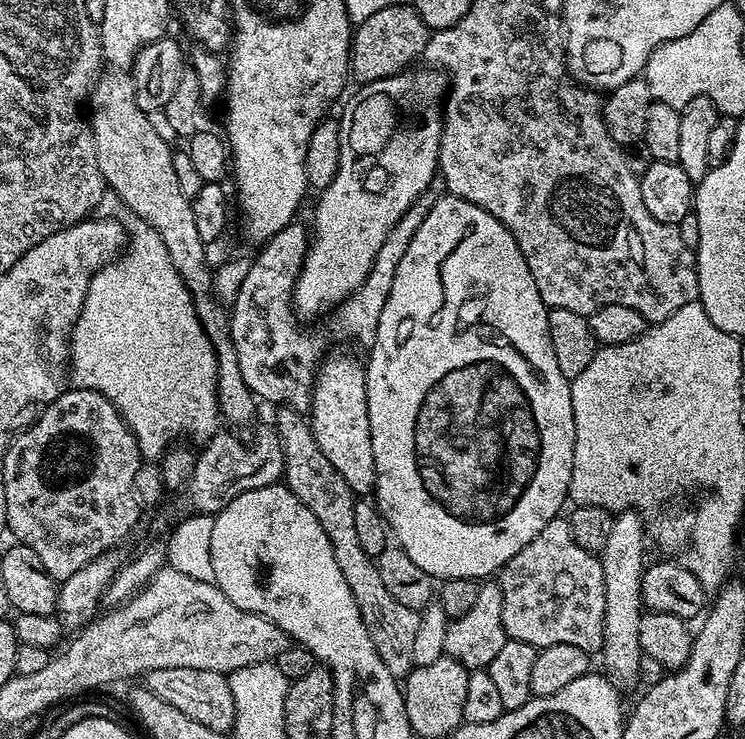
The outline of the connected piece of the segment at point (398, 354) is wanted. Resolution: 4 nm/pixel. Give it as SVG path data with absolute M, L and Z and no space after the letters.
M451 194L441 195L430 210L430 214L426 214L422 226L418 226L418 230L414 234L414 238L410 242L406 254L402 254L402 262L398 262L398 274L394 274L394 286L390 286L390 298L386 298L386 306L382 306L382 318L378 318L378 334L374 338L374 346L367 353L367 356L368 417L370 418L370 438L374 446L374 462L376 463L374 503L380 509L380 513L382 513L384 519L388 521L388 526L395 543L399 547L404 548L406 554L410 554L411 560L418 566L422 566L422 570L426 570L426 574L430 574L433 578L439 578L441 581L448 579L476 580L477 578L491 577L488 576L491 572L492 575L499 573L500 569L504 567L504 564L510 562L510 558L514 558L514 554L518 554L518 550L522 550L522 546L529 544L539 534L542 526L546 526L546 522L557 519L561 515L560 507L563 506L564 500L566 504L566 501L569 499L568 487L570 486L570 478L572 477L574 438L576 437L576 431L574 430L574 410L572 409L572 386L569 380L562 374L562 370L558 370L558 362L554 359L554 346L550 346L548 308L538 294L538 286L534 286L534 274L530 274L530 266L526 266L526 258L522 258L522 250L518 250L518 242L512 236L512 232L506 230L506 226L502 226L502 222L498 222L498 218L494 218L478 205L466 202L462 198Z

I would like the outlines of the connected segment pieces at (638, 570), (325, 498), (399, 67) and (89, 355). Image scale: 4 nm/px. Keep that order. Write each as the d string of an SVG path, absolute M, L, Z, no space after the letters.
M625 510L615 517L610 526L610 538L606 550L598 553L606 586L606 610L604 611L604 668L609 680L621 689L627 690L639 681L639 658L641 655L638 642L638 622L642 615L641 578L644 576L644 524L640 521L641 513Z
M281 407L276 416L274 429L280 438L284 450L283 483L318 518L322 530L326 530L326 538L330 538L330 546L334 546L334 559L342 575L346 577L346 586L350 586L350 594L354 594L354 602L358 602L358 610L362 614L362 622L366 622L366 630L374 642L374 650L378 650L378 658L386 662L386 670L397 678L403 678L414 667L414 637L418 631L420 613L400 605L386 591L386 585L378 574L378 566L374 557L366 554L358 543L358 533L354 531L354 506L357 497L352 488L330 466L330 458L318 450L318 442L312 433L309 417L292 408Z
M397 2L394 6L386 6L382 10L378 10L378 14L370 14L370 18L366 18L362 21L361 24L355 25L353 34L352 34L352 50L350 53L350 76L351 79L354 81L357 80L357 85L363 86L366 84L373 84L375 80L389 80L392 76L400 76L403 73L403 68L411 69L413 65L412 63L415 60L419 61L424 54L424 48L428 44L428 38L430 35L430 29L424 25L422 22L422 18L418 15L415 8L412 7L411 3L408 2Z
M133 219L126 228L126 251L124 257L113 259L104 265L100 271L92 275L92 281L88 287L88 293L84 299L84 305L80 311L80 317L70 329L72 335L72 381L77 388L89 388L98 394L105 396L109 402L120 411L120 416L128 423L128 429L134 434L134 438L140 447L141 457L145 461L159 461L170 445L179 436L189 436L192 440L207 441L218 432L222 424L220 404L216 400L216 351L210 342L210 338L204 333L204 327L200 319L196 317L196 307L192 301L192 292L184 285L178 270L174 270L174 262L170 262L170 254L166 254L166 246L162 246L162 238L144 220Z

